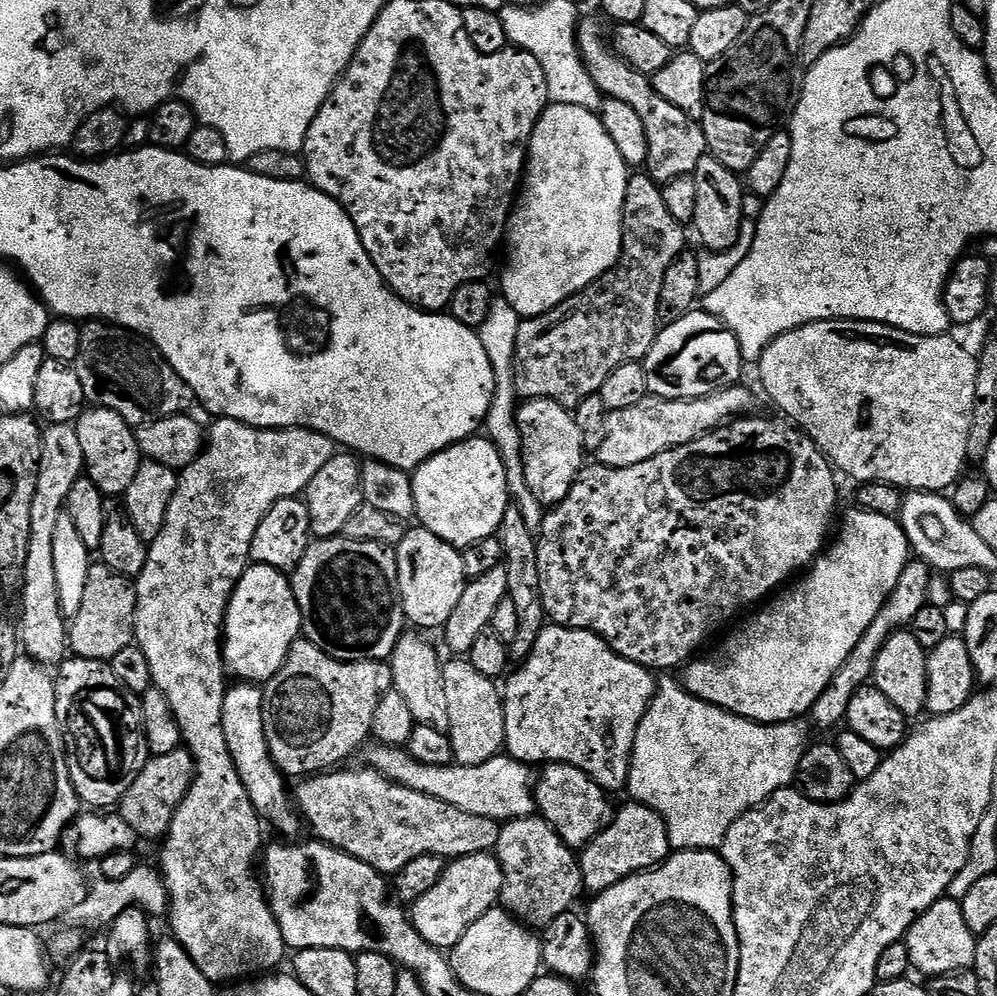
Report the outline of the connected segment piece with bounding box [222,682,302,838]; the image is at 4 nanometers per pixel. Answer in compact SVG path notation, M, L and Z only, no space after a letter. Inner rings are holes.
M236 682L225 691L222 702L222 734L226 734L226 746L234 766L246 786L248 797L257 812L281 832L281 837L292 838L302 828L302 817L290 803L289 781L270 754L266 738L266 718L264 717L264 688L258 684ZM288 783L288 784L287 784ZM289 804L289 805L288 805Z

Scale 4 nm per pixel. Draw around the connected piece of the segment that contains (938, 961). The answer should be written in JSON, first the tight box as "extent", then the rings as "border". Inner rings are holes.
{"extent":[906,898,977,978],"border":[[[945,898],[934,902],[934,906],[930,906],[930,910],[926,910],[908,928],[906,943],[912,968],[920,971],[919,975],[924,978],[975,969],[977,939],[970,926],[966,926],[966,918],[962,918],[959,900]]]}

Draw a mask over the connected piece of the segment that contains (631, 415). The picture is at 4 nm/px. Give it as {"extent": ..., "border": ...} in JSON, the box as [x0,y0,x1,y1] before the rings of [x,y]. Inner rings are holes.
{"extent":[595,386,752,468],"border":[[[728,386],[717,391],[703,401],[704,408],[700,408],[703,405],[700,400],[667,400],[649,394],[642,402],[638,402],[638,406],[626,406],[622,410],[609,412],[606,434],[600,447],[595,449],[595,459],[607,468],[625,468],[638,462],[646,462],[646,458],[654,458],[667,448],[677,448],[696,440],[701,434],[715,429],[725,419],[723,416],[727,412],[740,414],[745,411],[743,408],[751,402],[752,396],[740,387]]]}

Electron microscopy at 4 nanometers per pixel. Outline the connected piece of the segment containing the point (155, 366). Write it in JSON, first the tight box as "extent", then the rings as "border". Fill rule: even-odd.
{"extent":[75,322,194,417],"border":[[[88,322],[81,327],[82,346],[75,369],[86,390],[112,387],[120,396],[133,400],[140,408],[156,412],[157,417],[178,416],[194,404],[190,386],[170,366],[170,362],[147,339],[112,322]]]}

